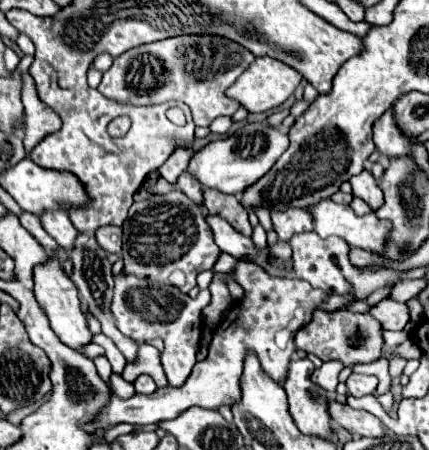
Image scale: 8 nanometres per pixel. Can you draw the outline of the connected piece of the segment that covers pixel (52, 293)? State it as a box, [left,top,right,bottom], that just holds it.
[33,256,91,348]

